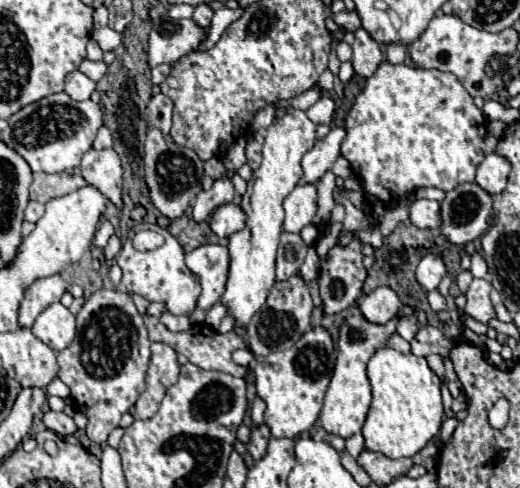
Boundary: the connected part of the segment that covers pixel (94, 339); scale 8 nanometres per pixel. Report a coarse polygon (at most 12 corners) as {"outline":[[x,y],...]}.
{"outline":[[128,293],[76,315],[58,377],[104,443],[132,409],[150,339]]}

